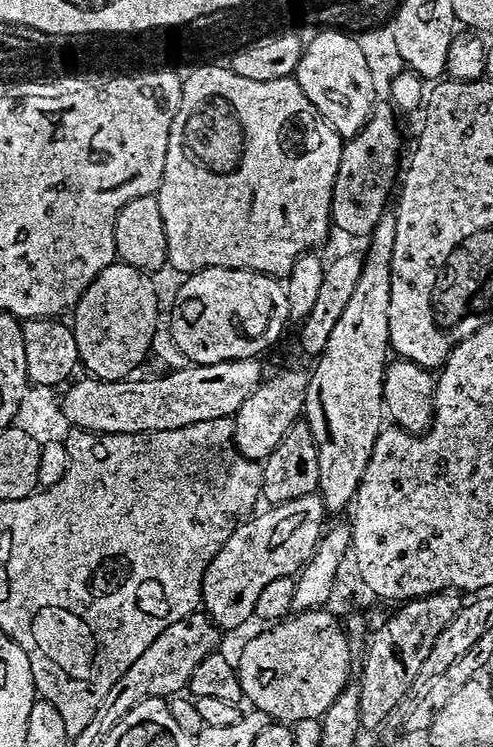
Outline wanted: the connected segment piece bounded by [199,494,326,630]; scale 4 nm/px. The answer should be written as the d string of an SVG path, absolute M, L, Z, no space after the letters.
M319 495L294 498L265 509L265 512L257 511L237 523L230 538L222 542L218 554L210 558L210 564L204 570L199 603L212 623L221 630L240 628L248 619L251 621L263 587L274 582L274 578L295 577L312 557L322 535L326 513Z

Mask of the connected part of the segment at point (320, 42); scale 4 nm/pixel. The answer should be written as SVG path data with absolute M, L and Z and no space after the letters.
M324 28L312 41L304 44L304 53L296 66L296 87L310 98L313 109L324 115L324 121L336 131L337 137L356 136L370 118L376 96L372 68L368 56L355 35L344 30Z

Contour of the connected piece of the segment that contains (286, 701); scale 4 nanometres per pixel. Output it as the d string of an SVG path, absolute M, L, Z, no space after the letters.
M312 608L309 612L297 611L295 614L289 614L283 620L273 623L265 632L260 632L257 636L252 636L240 648L240 657L235 657L234 667L236 677L240 680L240 690L243 699L249 700L251 707L257 712L265 712L273 721L276 722L293 722L292 720L313 720L319 721L323 717L324 712L334 702L334 698L340 696L341 692L345 691L348 680L348 671L352 668L352 648L348 645L350 639L349 633L346 631L345 625L340 624L334 617L324 608Z

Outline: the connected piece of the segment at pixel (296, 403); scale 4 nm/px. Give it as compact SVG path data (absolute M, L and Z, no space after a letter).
M284 368L273 376L265 375L242 402L232 420L232 443L246 459L262 462L282 442L292 424L301 419L309 373L300 368Z

